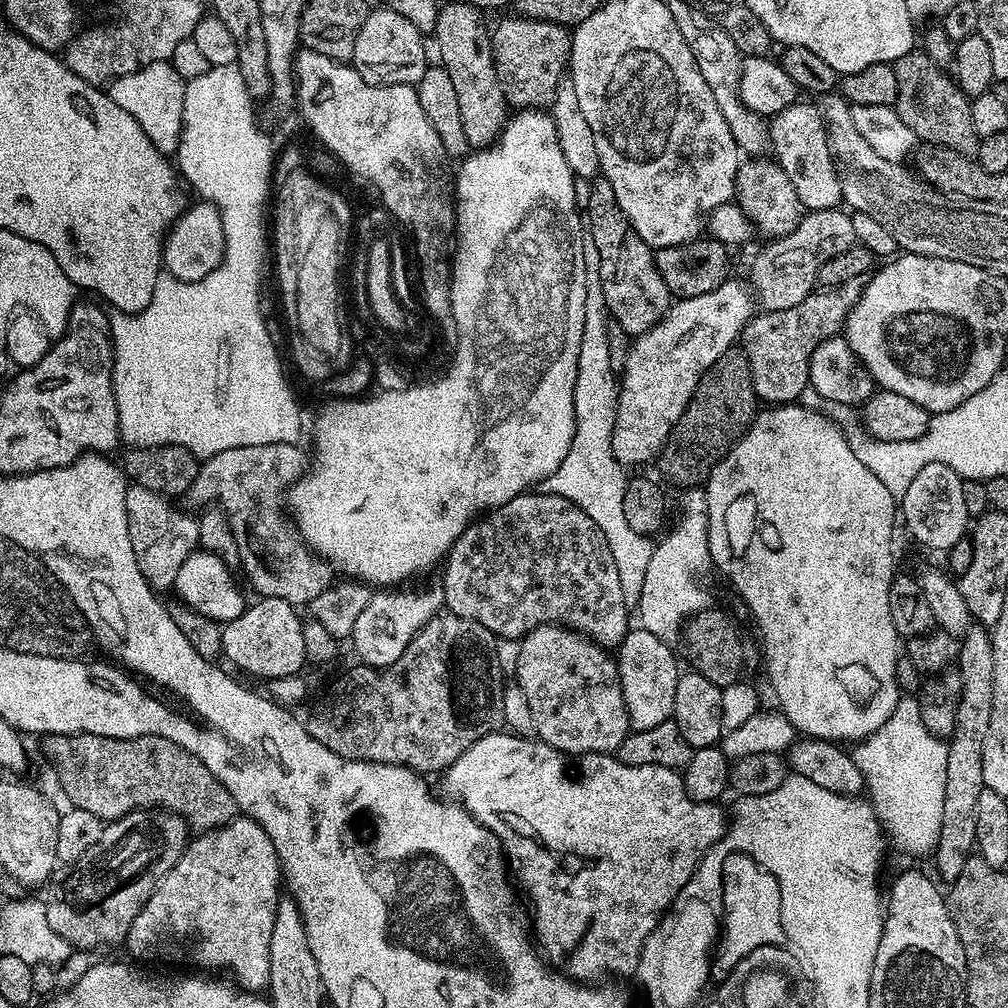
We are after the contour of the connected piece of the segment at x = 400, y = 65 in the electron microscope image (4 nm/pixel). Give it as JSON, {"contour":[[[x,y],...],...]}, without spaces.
{"contour":[[[373,7],[358,38],[354,38],[354,54],[350,61],[356,73],[371,84],[417,85],[423,72],[429,68],[430,60],[424,53],[425,37],[401,14],[384,7]]]}

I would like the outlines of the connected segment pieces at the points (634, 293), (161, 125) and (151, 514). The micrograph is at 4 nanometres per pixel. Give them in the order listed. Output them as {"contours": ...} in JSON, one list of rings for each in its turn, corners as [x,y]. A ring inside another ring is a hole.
{"contours":[[[[603,178],[591,181],[592,193],[588,196],[588,212],[586,208],[586,232],[594,238],[594,246],[598,250],[598,274],[600,289],[604,295],[604,306],[610,320],[617,323],[631,338],[642,335],[650,330],[664,317],[670,307],[670,293],[666,282],[662,282],[662,274],[658,274],[653,249],[638,238],[638,234],[628,224],[628,219],[622,214],[618,202],[614,198],[614,190],[610,182]]],[[[159,60],[139,68],[137,72],[119,76],[107,85],[106,91],[110,99],[118,102],[118,106],[122,106],[122,110],[126,110],[126,114],[130,114],[142,130],[146,130],[150,142],[154,142],[160,152],[172,154],[180,144],[185,83],[184,77],[174,70],[172,63]]],[[[132,484],[124,492],[126,502],[126,522],[130,534],[130,546],[134,546],[134,558],[151,588],[163,590],[171,589],[178,578],[178,570],[182,570],[182,562],[186,562],[188,555],[197,551],[200,543],[200,521],[195,515],[183,512],[179,503],[173,502],[169,497],[154,490],[146,490],[146,486]]]]}

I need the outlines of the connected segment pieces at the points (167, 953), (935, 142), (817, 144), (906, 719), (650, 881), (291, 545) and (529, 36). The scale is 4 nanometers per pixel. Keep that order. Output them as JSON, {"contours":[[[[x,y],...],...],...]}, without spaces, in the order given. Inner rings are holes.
{"contours":[[[[245,815],[230,821],[222,828],[213,828],[197,836],[200,837],[197,840],[195,837],[189,843],[174,867],[160,879],[158,886],[142,906],[138,918],[134,918],[126,937],[128,952],[133,956],[133,958],[131,957],[133,961],[161,960],[164,964],[180,964],[185,960],[186,963],[197,964],[200,968],[229,968],[233,976],[231,979],[243,991],[263,993],[270,982],[270,934],[274,934],[274,914],[278,902],[282,899],[282,873],[280,871],[280,860],[276,857],[276,851],[274,850],[274,842],[270,842],[270,834],[266,834],[266,830],[262,830],[262,826],[258,826],[256,820],[251,820],[249,816]]],[[[923,50],[907,52],[894,62],[898,78],[898,98],[894,105],[902,122],[910,126],[920,142],[928,146],[943,146],[963,156],[975,158],[978,154],[980,136],[974,134],[970,119],[970,100],[948,76],[943,67],[934,63]]],[[[797,102],[771,117],[768,120],[768,139],[771,155],[786,174],[786,178],[790,178],[790,186],[794,186],[800,203],[808,212],[841,207],[844,195],[840,174],[836,159],[832,156],[832,148],[828,145],[824,115],[815,103]]],[[[912,696],[901,697],[899,703],[896,704],[894,713],[866,739],[859,741],[852,750],[852,757],[855,764],[858,766],[863,774],[865,780],[866,792],[868,795],[869,803],[875,810],[876,819],[881,823],[881,829],[885,832],[889,843],[892,843],[902,852],[912,854],[914,856],[922,856],[926,853],[928,855],[935,851],[935,846],[938,840],[938,834],[941,832],[941,808],[945,801],[945,782],[946,782],[946,754],[948,753],[947,743],[939,736],[929,734],[926,729],[925,723],[922,722],[922,714],[919,701]]],[[[507,730],[491,732],[488,736],[478,738],[478,742],[470,746],[470,750],[462,753],[447,768],[442,779],[444,779],[444,788],[448,791],[447,799],[459,802],[483,828],[487,828],[496,837],[503,855],[505,857],[508,855],[508,860],[512,863],[512,872],[516,875],[517,882],[524,887],[529,902],[532,903],[531,927],[534,929],[534,940],[539,951],[543,953],[553,969],[559,970],[563,975],[577,982],[596,982],[599,981],[596,980],[599,976],[604,976],[607,972],[631,973],[635,969],[646,938],[659,926],[660,919],[672,907],[682,886],[686,886],[688,879],[696,873],[697,866],[704,859],[704,853],[709,848],[715,847],[726,831],[724,812],[719,808],[721,805],[716,802],[700,804],[697,800],[691,800],[684,789],[684,777],[675,768],[626,766],[612,754],[569,758],[565,753],[550,747],[539,738],[513,736]]],[[[274,442],[266,446],[238,446],[234,450],[222,450],[222,454],[214,454],[201,463],[198,478],[194,478],[188,488],[186,500],[199,506],[212,506],[218,502],[218,507],[228,517],[228,525],[236,539],[240,555],[239,567],[244,568],[244,576],[249,586],[257,592],[257,597],[282,598],[294,606],[307,606],[311,600],[318,598],[318,594],[322,594],[322,590],[332,587],[334,569],[327,560],[309,549],[295,524],[286,519],[288,490],[294,481],[304,475],[310,463],[306,452],[304,456],[300,447],[299,443]]],[[[511,15],[498,21],[496,28],[494,24],[490,32],[498,86],[502,86],[502,94],[513,109],[540,110],[565,79],[572,55],[572,38],[565,25]]]]}

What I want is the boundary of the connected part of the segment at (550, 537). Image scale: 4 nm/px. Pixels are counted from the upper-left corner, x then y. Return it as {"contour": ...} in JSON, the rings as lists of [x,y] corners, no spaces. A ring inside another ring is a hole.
{"contour":[[[528,490],[523,494],[514,497],[510,502],[506,502],[500,508],[493,508],[483,518],[477,518],[469,524],[464,535],[454,542],[454,546],[449,550],[446,559],[443,561],[444,581],[444,608],[447,611],[458,614],[458,618],[470,618],[476,620],[486,630],[490,630],[493,636],[506,640],[520,640],[536,629],[540,624],[562,624],[566,628],[571,628],[573,632],[578,632],[582,636],[588,637],[593,643],[605,647],[609,650],[619,647],[621,641],[630,630],[628,616],[630,609],[625,604],[622,593],[622,584],[619,581],[618,570],[614,565],[613,556],[610,554],[608,543],[605,542],[604,535],[598,530],[598,526],[582,509],[574,506],[566,498],[555,496],[553,492],[547,490]]]}

